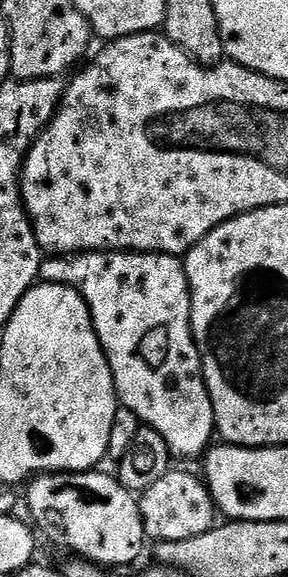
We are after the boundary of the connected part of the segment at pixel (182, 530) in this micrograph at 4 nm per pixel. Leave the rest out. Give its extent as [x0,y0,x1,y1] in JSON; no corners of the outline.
[138,469,218,543]

